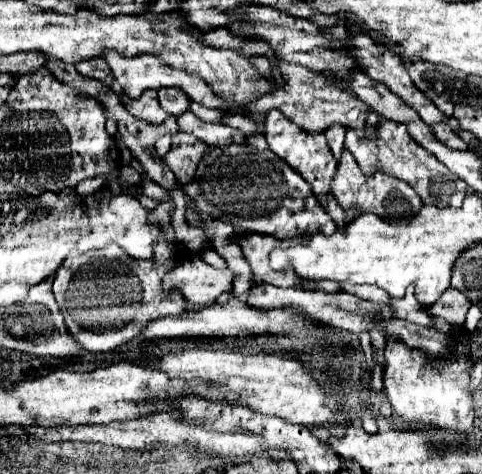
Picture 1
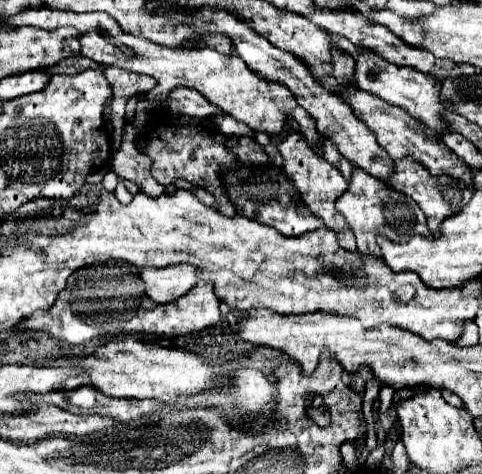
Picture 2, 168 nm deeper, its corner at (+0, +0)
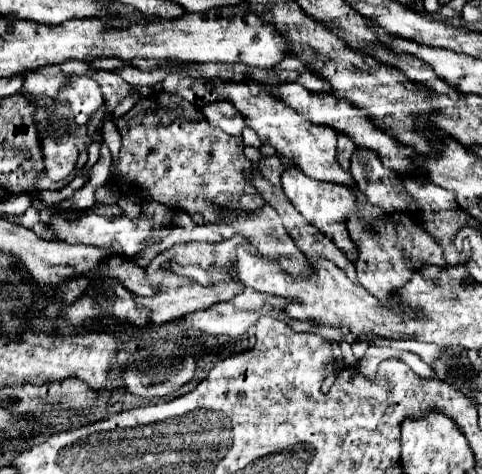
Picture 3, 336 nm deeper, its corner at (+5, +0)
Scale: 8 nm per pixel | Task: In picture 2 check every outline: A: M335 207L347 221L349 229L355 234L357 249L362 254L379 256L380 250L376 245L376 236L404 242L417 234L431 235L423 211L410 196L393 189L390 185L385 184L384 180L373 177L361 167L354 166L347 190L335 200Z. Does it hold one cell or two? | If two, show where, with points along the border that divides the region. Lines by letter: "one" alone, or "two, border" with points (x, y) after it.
A: one

